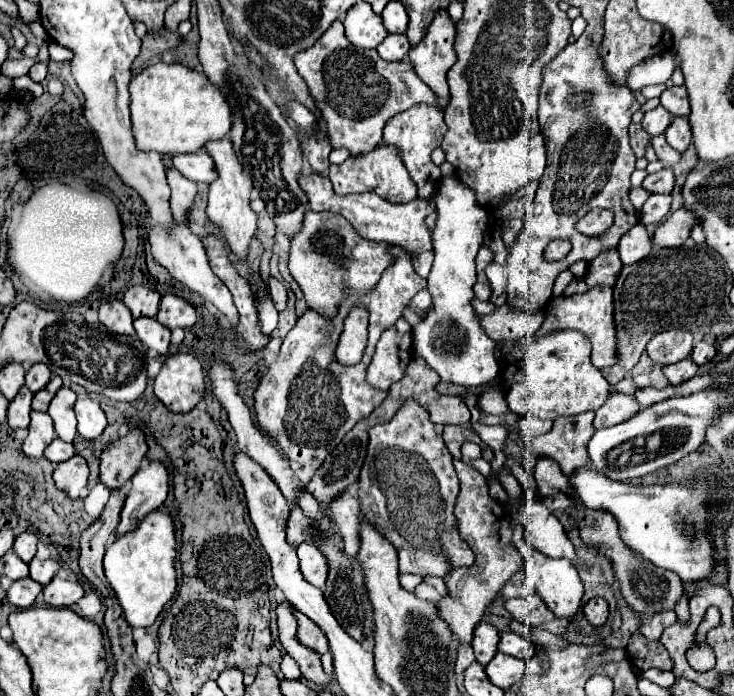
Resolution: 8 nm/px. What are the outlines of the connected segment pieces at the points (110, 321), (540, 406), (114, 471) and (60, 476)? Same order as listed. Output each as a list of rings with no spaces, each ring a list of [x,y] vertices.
[[[103,300],[99,306],[99,322],[117,334],[135,334],[131,312],[121,300]]]
[[[557,330],[539,338],[517,338],[511,352],[501,354],[501,384],[509,408],[519,416],[537,416],[555,420],[557,416],[573,416],[587,410],[597,410],[609,396],[609,384],[603,374],[591,364],[591,342],[577,330]]]
[[[129,428],[129,432],[107,444],[101,452],[101,482],[111,490],[121,488],[139,468],[145,458],[147,442],[141,428]]]
[[[79,454],[69,458],[67,462],[57,464],[53,472],[53,480],[57,488],[63,490],[69,498],[79,498],[81,490],[87,486],[87,478],[89,478],[89,468],[85,458]]]

